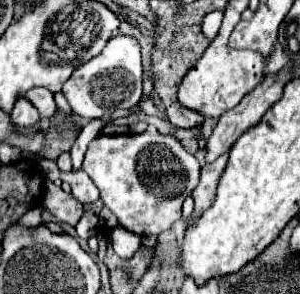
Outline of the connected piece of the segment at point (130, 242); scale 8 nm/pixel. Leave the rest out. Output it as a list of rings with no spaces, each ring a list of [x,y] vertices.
[[[122,227],[111,231],[110,240],[114,252],[122,259],[130,259],[141,244],[141,237]]]

